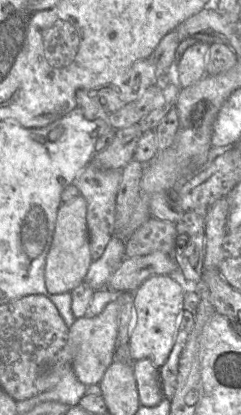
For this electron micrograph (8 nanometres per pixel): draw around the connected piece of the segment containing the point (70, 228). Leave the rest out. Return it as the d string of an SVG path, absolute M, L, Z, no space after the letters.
M80 194L67 203L61 203L58 209L44 274L46 288L51 294L71 293L85 281L92 262L86 212L86 201Z

